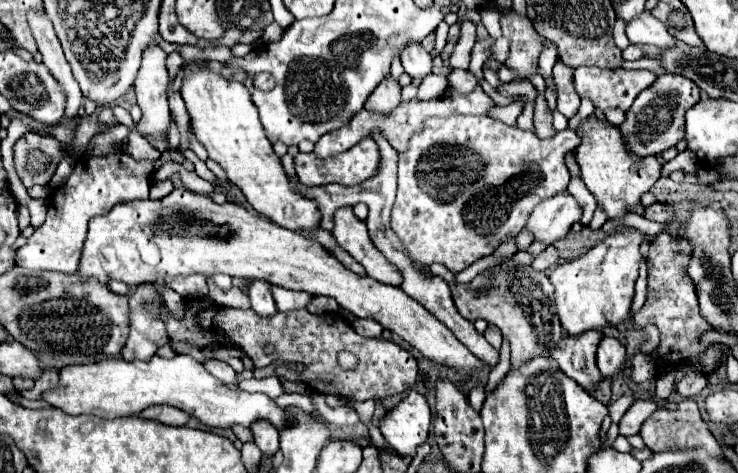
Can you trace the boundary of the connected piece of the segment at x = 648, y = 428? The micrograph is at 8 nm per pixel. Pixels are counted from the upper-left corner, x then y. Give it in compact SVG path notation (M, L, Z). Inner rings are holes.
M686 398L682 402L678 402L676 410L666 410L666 408L658 408L652 416L646 418L646 422L642 424L640 436L644 440L644 444L652 450L652 452L664 452L664 450L684 450L684 448L696 448L702 446L712 454L720 454L720 444L718 440L712 436L708 424L702 420L698 404L692 398Z

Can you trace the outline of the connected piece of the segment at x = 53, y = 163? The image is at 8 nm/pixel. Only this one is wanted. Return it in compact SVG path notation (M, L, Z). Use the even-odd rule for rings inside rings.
M26 134L14 144L16 172L26 188L34 184L46 186L64 156L60 142L52 136Z

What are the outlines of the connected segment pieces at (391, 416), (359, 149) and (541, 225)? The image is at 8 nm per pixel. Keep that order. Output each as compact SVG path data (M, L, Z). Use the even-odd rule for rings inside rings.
M412 390L396 408L380 420L380 432L390 448L402 456L416 456L418 444L424 444L430 428L430 408L426 398Z
M364 138L360 144L356 144L354 148L350 148L344 154L336 154L332 158L316 158L316 154L298 154L294 158L294 168L296 168L296 176L302 184L306 186L326 186L326 184L344 184L344 186L356 186L364 180L368 180L368 176L372 178L376 174L376 170L380 168L380 150L378 144L372 138Z
M560 192L548 200L542 200L530 220L528 228L534 232L534 238L544 244L554 244L570 232L570 226L582 216L582 206L568 192Z

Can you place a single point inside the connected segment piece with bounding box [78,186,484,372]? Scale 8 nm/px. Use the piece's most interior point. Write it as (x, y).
(184, 233)

